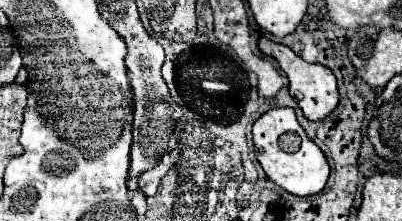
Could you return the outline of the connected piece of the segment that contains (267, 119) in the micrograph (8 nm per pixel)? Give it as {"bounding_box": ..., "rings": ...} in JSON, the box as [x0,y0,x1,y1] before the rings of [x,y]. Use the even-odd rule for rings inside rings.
{"bounding_box":[253,108,329,196],"rings":[[[271,108],[263,116],[259,116],[253,124],[253,142],[255,142],[255,156],[261,164],[261,168],[265,170],[265,174],[269,176],[269,180],[279,184],[289,194],[293,194],[293,196],[313,196],[313,194],[319,194],[325,188],[325,182],[329,178],[327,158],[321,152],[321,148],[313,140],[307,138],[305,130],[299,126],[299,122],[295,118],[293,108]],[[285,132],[295,132],[303,138],[303,144],[301,144],[299,152],[289,154],[289,152],[283,152],[279,148],[277,140]]]}

